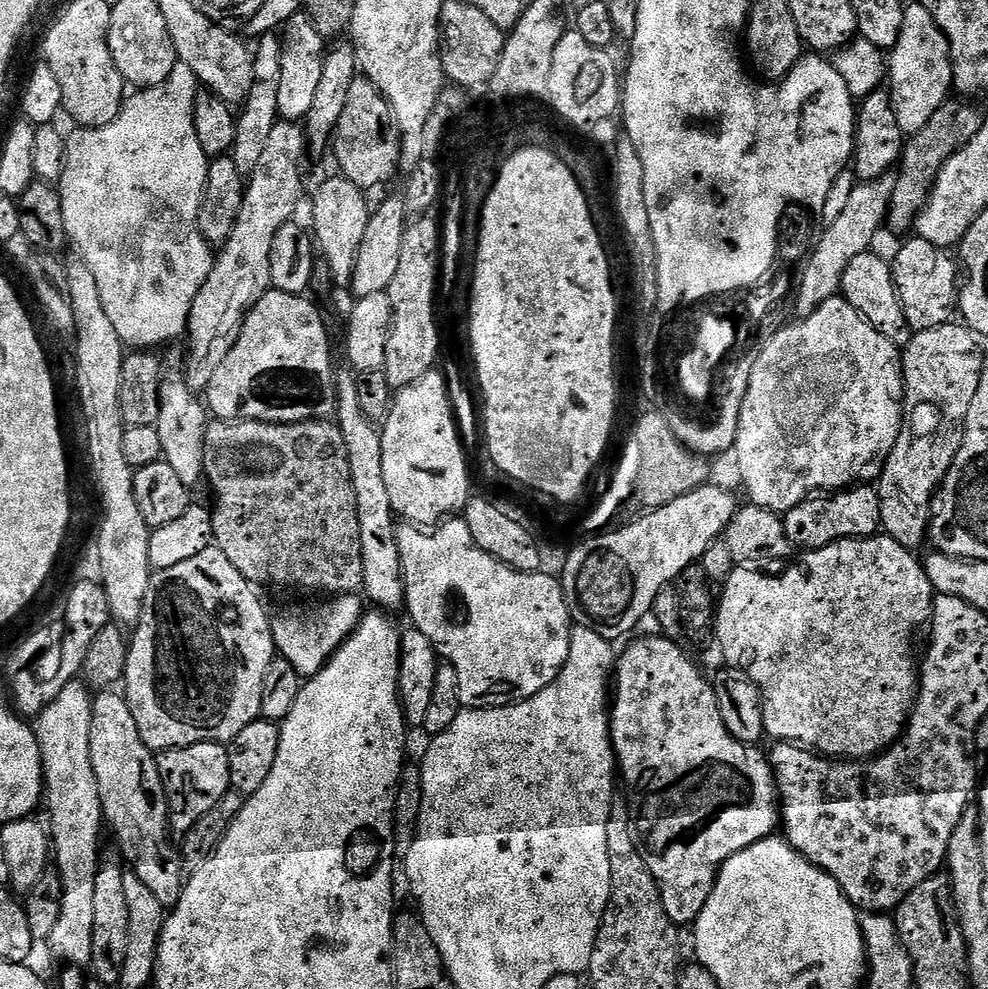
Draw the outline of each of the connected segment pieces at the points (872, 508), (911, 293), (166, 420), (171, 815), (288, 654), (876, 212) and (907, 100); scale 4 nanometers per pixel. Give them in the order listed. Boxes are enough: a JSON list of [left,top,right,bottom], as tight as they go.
[[783,483,881,550],[890,235,958,333],[154,375,210,490],[156,742,232,834],[272,594,362,678],[794,174,895,317],[886,2,952,137]]

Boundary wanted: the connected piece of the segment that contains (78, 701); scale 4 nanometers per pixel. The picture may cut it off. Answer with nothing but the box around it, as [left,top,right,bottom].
[34,679,105,966]

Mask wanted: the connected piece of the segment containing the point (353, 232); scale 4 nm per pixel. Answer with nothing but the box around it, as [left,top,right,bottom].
[310,174,370,286]

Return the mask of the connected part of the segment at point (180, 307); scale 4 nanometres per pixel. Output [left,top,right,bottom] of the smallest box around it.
[58,62,214,350]

